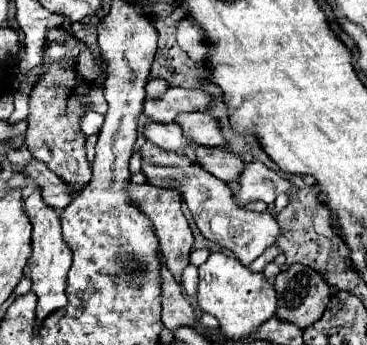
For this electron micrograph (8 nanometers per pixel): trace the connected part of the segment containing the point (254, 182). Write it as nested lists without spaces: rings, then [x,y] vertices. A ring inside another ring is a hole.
[[[249,163],[241,177],[241,191],[237,195],[237,203],[241,207],[245,207],[245,203],[249,201],[265,201],[265,203],[273,203],[277,195],[285,193],[289,197],[293,197],[297,193],[297,187],[283,179],[279,173],[275,173],[273,169],[269,169],[263,163]]]

